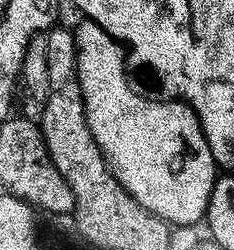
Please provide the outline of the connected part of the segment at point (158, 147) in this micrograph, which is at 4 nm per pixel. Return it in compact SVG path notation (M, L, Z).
M83 18L81 22L79 27L73 28L73 59L78 66L88 129L95 138L96 145L102 150L107 165L114 171L115 177L128 194L144 209L159 215L171 225L179 223L180 226L186 227L189 223L201 224L205 220L206 206L214 188L216 164L202 132L198 114L189 103L181 99L153 99L150 95L141 95L126 76L127 52L121 46L90 47L90 41L108 41L109 34L92 19Z

